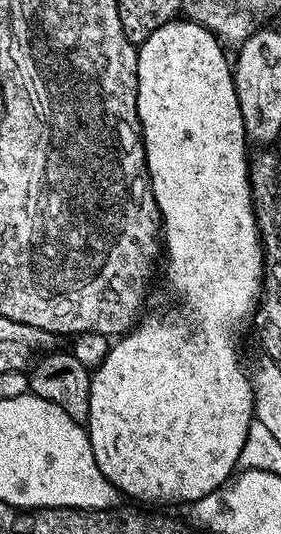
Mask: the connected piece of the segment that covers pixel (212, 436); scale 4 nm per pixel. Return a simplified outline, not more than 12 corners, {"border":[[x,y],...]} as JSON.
{"border":[[176,19],[137,49],[167,281],[85,425],[126,498],[227,484],[255,416],[235,321],[263,242],[232,62]]}

